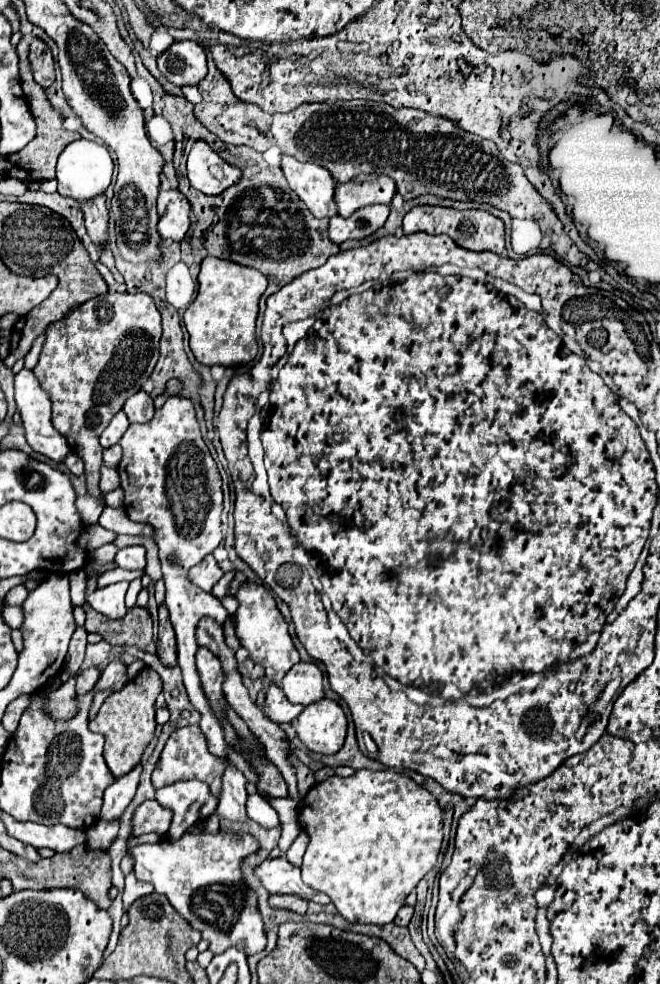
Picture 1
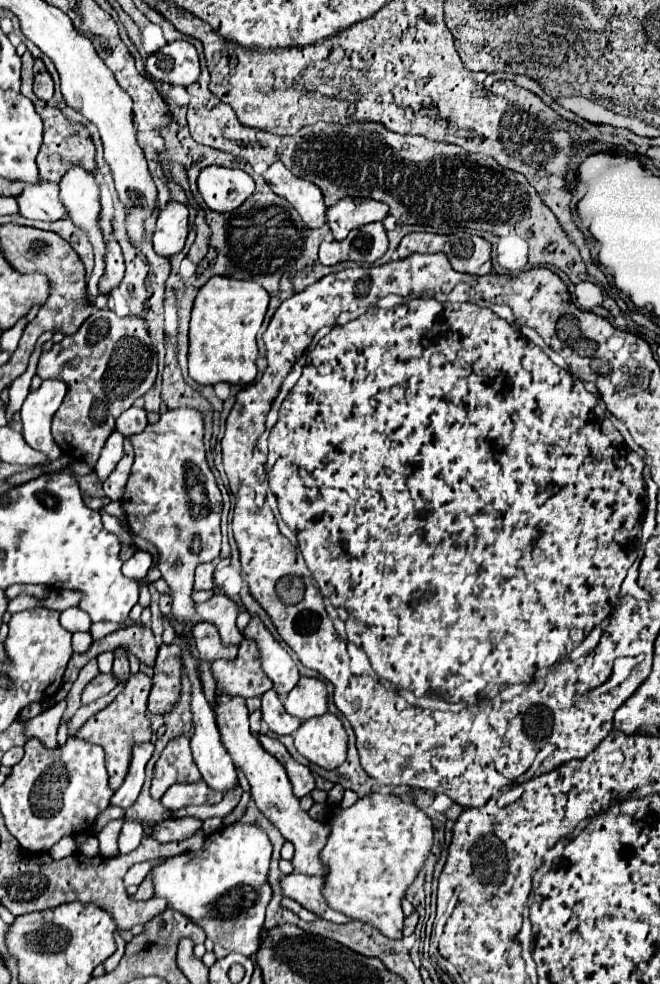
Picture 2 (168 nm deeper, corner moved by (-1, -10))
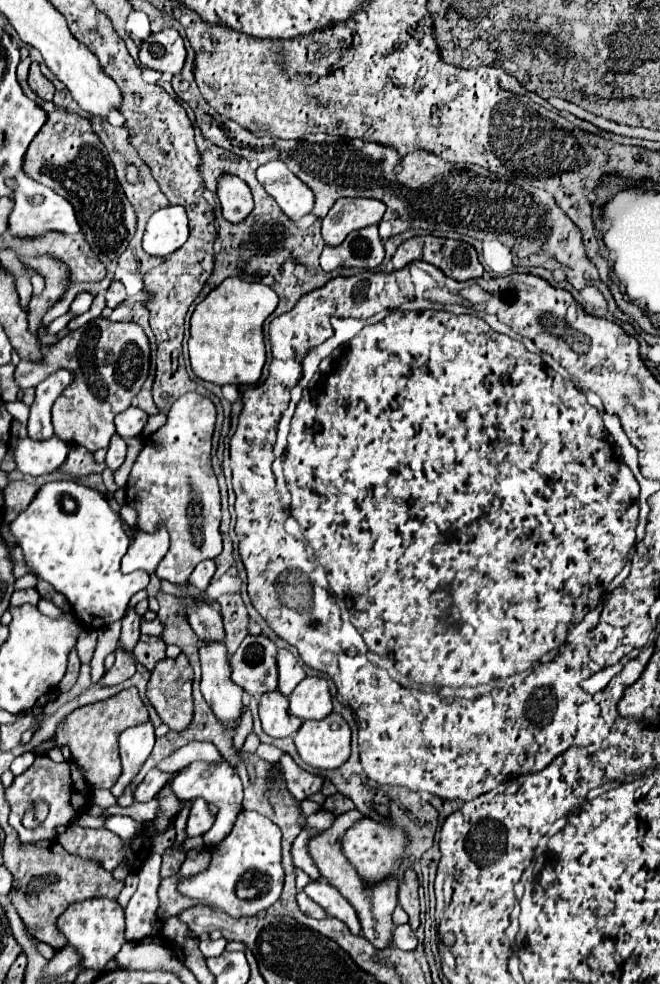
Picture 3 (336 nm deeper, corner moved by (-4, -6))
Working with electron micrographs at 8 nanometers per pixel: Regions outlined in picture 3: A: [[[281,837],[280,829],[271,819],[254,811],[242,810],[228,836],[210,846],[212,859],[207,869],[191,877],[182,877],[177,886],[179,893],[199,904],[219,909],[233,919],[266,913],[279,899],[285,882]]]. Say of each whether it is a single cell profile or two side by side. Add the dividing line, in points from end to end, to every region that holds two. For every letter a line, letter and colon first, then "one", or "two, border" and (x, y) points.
A: one

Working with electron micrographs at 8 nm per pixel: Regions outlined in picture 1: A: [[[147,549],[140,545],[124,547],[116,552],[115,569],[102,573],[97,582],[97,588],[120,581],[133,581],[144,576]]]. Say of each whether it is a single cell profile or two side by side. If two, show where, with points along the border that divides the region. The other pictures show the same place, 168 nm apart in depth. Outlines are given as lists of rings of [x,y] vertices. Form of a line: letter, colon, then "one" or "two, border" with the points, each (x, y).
A: two, border (117, 567), (120, 566), (129, 570), (143, 570)

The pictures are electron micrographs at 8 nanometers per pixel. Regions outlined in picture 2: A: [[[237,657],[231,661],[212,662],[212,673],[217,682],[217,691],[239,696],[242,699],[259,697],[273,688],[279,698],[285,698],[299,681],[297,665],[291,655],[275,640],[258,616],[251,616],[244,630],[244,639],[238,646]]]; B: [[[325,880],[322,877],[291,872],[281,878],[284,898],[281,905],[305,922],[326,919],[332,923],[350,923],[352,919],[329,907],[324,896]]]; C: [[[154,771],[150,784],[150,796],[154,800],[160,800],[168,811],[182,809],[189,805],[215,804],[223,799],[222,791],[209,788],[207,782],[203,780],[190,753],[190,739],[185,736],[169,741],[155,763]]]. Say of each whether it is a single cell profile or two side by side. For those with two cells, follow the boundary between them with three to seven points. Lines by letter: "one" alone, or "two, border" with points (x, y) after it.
A: two, border (244, 637), (251, 638), (255, 642), (262, 670), (270, 679), (273, 687)
B: two, border (284, 897), (296, 900), (318, 917)
C: two, border (201, 778), (196, 781), (173, 784), (160, 797), (160, 800)

